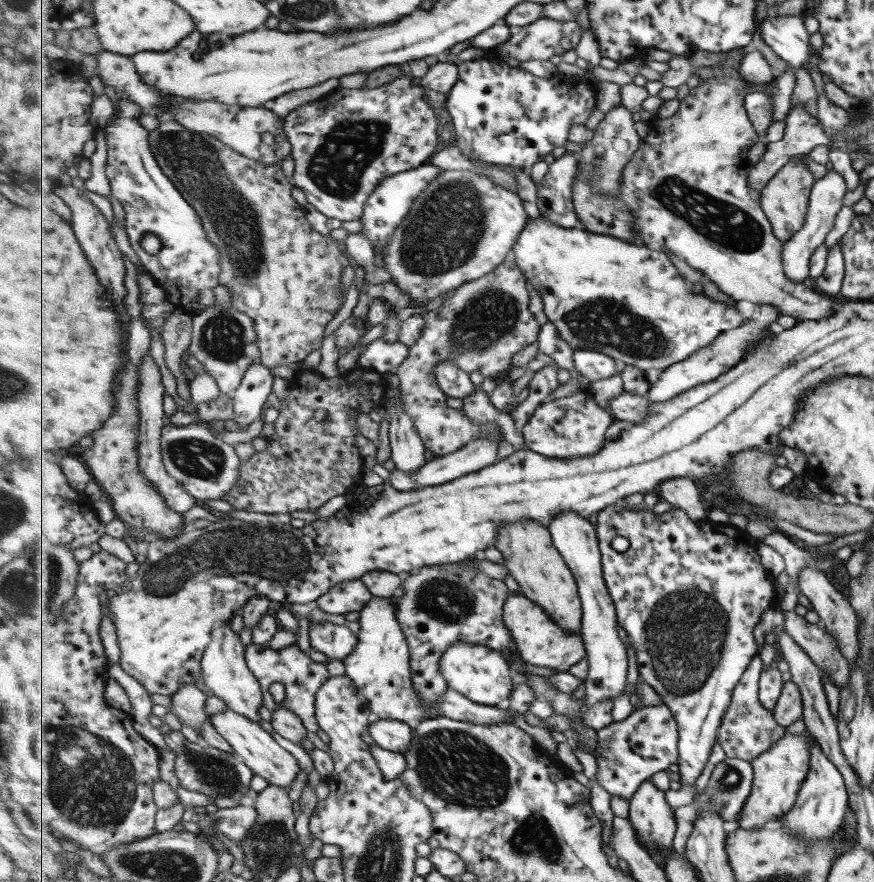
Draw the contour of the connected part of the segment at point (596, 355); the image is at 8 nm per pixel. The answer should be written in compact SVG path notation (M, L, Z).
M574 350L574 366L576 370L592 382L611 378L623 371L623 366L607 354L591 350Z

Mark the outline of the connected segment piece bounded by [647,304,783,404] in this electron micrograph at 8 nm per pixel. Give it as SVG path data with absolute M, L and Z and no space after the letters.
M771 304L756 305L751 318L745 320L745 324L741 328L723 332L709 348L704 348L703 351L697 352L691 359L673 364L662 371L658 379L651 384L647 394L648 399L652 403L659 402L661 404L661 402L667 402L667 400L679 396L679 393L685 392L685 390L691 390L693 386L709 384L711 380L717 380L719 376L729 372L737 363L743 361L742 357L746 352L747 345L759 333L763 333L763 329L767 329L781 314L783 312L777 306L771 306Z

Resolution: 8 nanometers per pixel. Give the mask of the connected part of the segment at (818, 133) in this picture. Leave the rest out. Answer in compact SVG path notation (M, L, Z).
M802 104L794 106L786 119L786 131L784 138L777 143L768 143L767 152L761 157L761 160L755 165L751 165L750 184L753 189L757 189L759 193L763 192L765 185L773 179L773 177L793 158L801 155L807 155L813 147L819 145L829 145L830 139L825 136L823 130L818 126L816 118L812 118L808 114L808 109Z

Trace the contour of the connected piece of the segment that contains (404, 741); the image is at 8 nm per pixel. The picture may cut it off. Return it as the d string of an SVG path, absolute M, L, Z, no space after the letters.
M379 719L371 723L369 734L381 748L406 754L415 736L415 724L395 719Z

